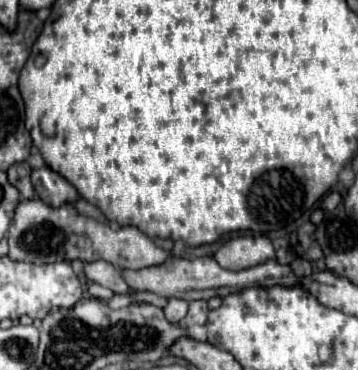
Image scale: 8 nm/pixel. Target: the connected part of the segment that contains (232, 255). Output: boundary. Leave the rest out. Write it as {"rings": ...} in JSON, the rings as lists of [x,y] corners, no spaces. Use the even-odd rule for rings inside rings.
{"rings":[[[260,234],[230,238],[214,254],[214,260],[218,260],[222,268],[230,268],[230,270],[250,268],[270,258],[274,258],[274,246],[266,236],[260,236]]]}

